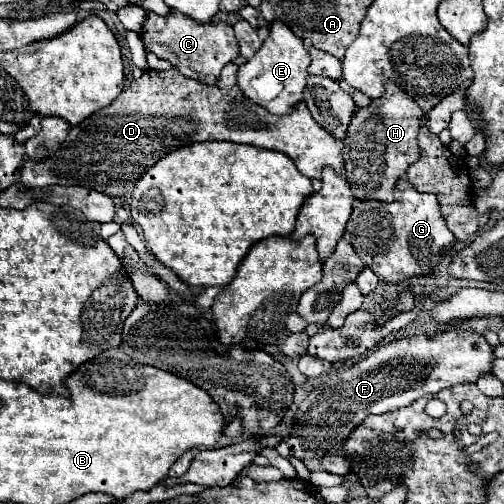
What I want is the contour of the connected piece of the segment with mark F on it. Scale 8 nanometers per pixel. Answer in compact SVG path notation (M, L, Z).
M443 332L439 336L413 336L413 338L401 338L395 342L389 342L385 346L379 346L369 356L361 358L357 364L343 368L341 374L335 374L327 380L327 384L315 388L303 404L297 408L295 418L291 422L291 434L287 438L287 444L291 448L291 454L299 458L305 464L321 462L321 458L333 450L341 448L341 442L351 434L353 428L357 428L369 414L385 414L399 410L403 406L409 406L411 402L437 394L443 388L461 384L461 382L475 382L481 374L491 372L493 364L493 346L483 336L477 336L475 332Z

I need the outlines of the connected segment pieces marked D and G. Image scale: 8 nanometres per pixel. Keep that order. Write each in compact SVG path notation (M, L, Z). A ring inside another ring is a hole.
M227 64L223 68L217 84L213 84L213 86L185 78L177 68L171 68L167 72L149 70L149 78L151 78L149 80L149 94L139 94L139 88L135 94L135 90L131 90L131 86L129 86L105 110L95 112L89 118L85 118L81 124L73 126L71 134L55 150L55 154L49 154L45 160L39 160L39 162L25 160L21 170L19 170L19 182L25 188L45 188L45 186L53 186L53 184L63 184L63 186L77 184L77 186L85 186L91 190L103 192L111 198L119 198L123 194L129 194L133 190L135 182L159 158L185 146L185 138L187 138L187 144L207 142L207 140L229 140L229 142L237 142L237 144L251 144L257 148L279 150L279 152L287 154L295 162L299 172L309 176L309 178L321 178L321 170L325 166L331 166L333 170L343 174L345 168L343 168L343 158L341 158L341 140L333 138L329 132L325 132L321 126L317 126L317 122L311 118L305 102L299 102L291 110L291 114L273 116L265 108L261 108L259 104L251 102L249 98L245 98L241 94L235 76L237 76L237 64Z
M397 180L395 186L395 200L393 202L373 202L373 200L357 200L357 208L353 208L351 218L347 222L347 236L351 246L357 250L357 256L367 264L379 280L383 282L409 282L411 278L429 276L437 268L437 256L445 246L453 246L453 234L447 228L447 222L441 214L441 206L437 196L419 192L407 180Z

